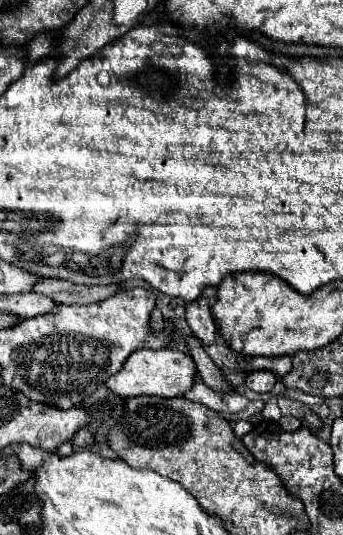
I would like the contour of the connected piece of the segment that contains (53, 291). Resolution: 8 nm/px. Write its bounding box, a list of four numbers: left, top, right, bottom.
[32,278,116,304]

